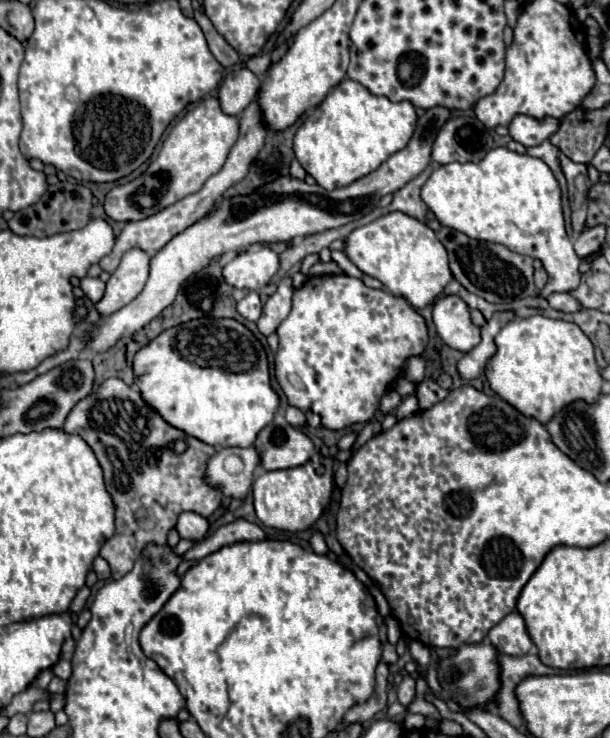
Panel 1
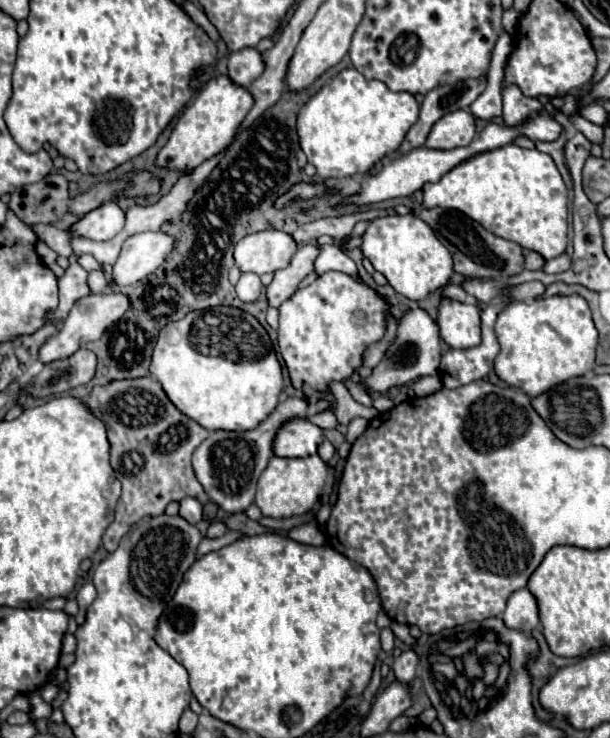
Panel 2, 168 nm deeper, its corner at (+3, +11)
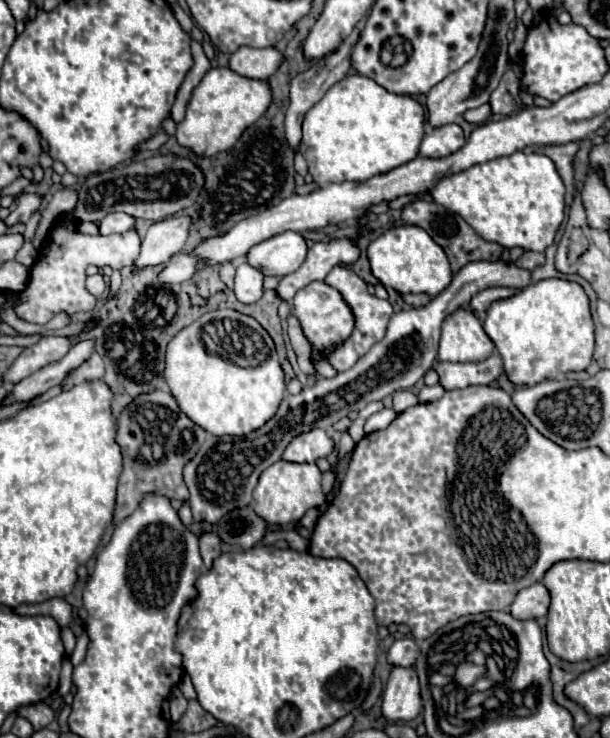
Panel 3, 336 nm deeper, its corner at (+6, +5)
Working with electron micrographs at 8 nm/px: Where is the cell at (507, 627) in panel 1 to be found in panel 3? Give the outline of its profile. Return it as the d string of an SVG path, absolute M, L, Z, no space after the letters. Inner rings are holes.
M534 583L526 589L522 589L514 603L510 605L510 613L516 619L538 619L540 623L546 619L550 607L550 593L544 587L544 583Z

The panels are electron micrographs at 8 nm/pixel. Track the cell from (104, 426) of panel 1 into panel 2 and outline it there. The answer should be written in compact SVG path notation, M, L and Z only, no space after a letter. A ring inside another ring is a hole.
M153 377L121 379L103 387L97 385L85 399L85 405L107 427L111 467L123 487L115 509L115 521L103 535L103 547L107 553L113 553L119 547L119 541L137 521L147 515L163 515L171 501L181 501L183 497L195 497L199 503L209 501L191 467L191 455L201 441L207 439L209 431L183 415L167 399L161 385Z

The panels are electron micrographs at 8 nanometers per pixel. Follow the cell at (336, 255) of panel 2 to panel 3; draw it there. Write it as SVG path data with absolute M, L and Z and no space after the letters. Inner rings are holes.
M336 265L336 267L326 275L324 283L330 285L330 287L334 287L336 291L340 291L342 299L346 301L346 305L350 307L350 311L352 311L352 315L354 315L354 331L352 331L352 335L350 335L346 341L334 345L334 349L328 353L330 365L332 365L336 371L346 371L346 369L350 369L362 355L366 355L366 351L370 351L370 347L372 347L374 343L378 343L378 339L382 339L382 335L386 333L386 323L388 323L388 319L390 319L390 315L392 315L394 311L392 311L392 305L390 305L388 301L378 299L376 295L370 295L368 289L366 289L366 283L364 283L350 267Z

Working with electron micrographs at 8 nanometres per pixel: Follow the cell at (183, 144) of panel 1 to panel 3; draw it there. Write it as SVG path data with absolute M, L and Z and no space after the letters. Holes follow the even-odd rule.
M212 67L202 81L194 87L186 107L186 117L176 123L176 139L180 145L192 149L198 155L216 155L230 149L242 131L264 115L272 101L268 81L242 77L230 67Z

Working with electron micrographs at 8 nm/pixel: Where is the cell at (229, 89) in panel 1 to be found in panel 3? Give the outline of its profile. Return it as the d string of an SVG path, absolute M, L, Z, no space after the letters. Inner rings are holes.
M240 47L230 57L230 69L246 75L250 79L268 79L278 71L284 61L284 53L276 47L254 49L254 47Z

